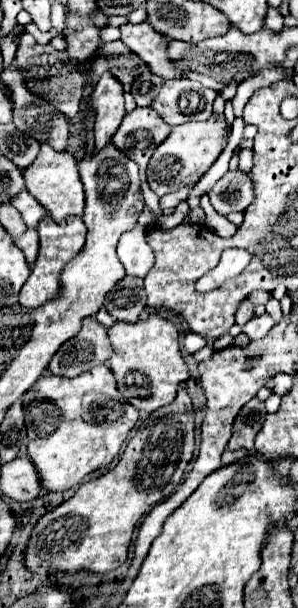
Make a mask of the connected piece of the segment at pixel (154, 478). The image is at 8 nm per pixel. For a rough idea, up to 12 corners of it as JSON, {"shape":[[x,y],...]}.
{"shape":[[194,409],[140,423],[114,469],[38,519],[26,571],[106,573],[178,489]]}

